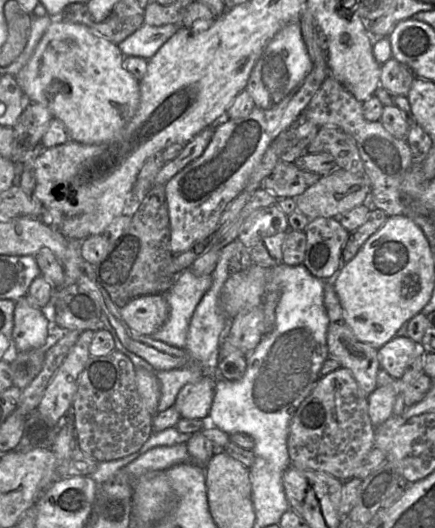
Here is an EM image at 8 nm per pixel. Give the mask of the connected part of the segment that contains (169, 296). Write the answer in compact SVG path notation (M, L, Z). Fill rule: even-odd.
M189 269L180 272L172 287L162 293L169 305L168 318L151 336L171 346L185 348L192 315L211 283L209 275L199 277Z

